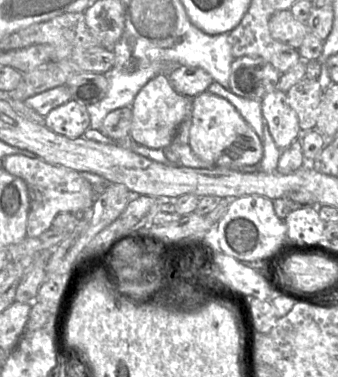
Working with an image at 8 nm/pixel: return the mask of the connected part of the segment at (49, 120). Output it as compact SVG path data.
M73 99L52 109L44 118L44 125L48 129L70 139L83 137L90 128L86 105Z

